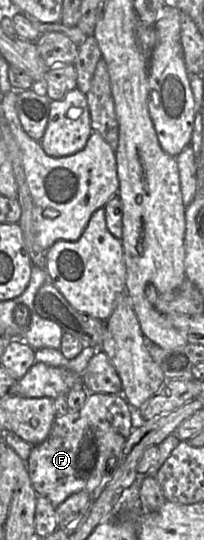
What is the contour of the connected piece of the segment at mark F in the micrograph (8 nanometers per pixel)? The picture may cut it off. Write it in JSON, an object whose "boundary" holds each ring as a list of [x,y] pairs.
{"boundary":[[[89,393],[84,406],[56,417],[50,434],[42,443],[32,447],[26,467],[38,496],[46,497],[56,508],[69,496],[80,491],[93,494],[115,468],[124,444],[137,424],[136,412],[123,395]]]}

